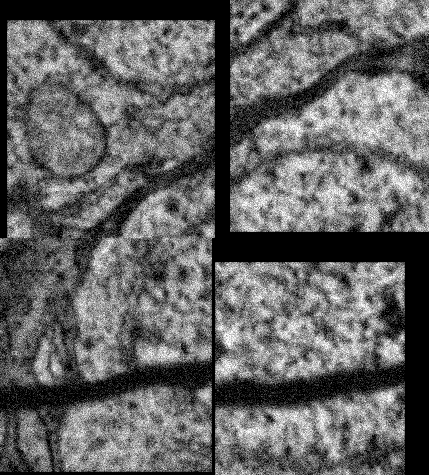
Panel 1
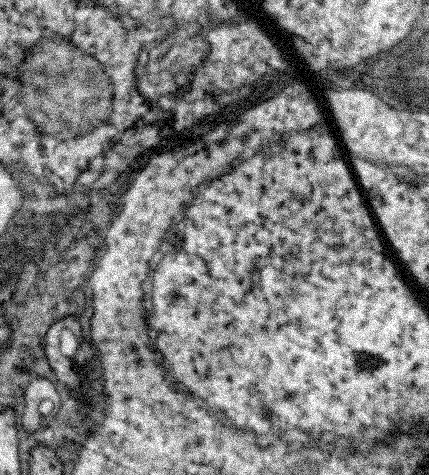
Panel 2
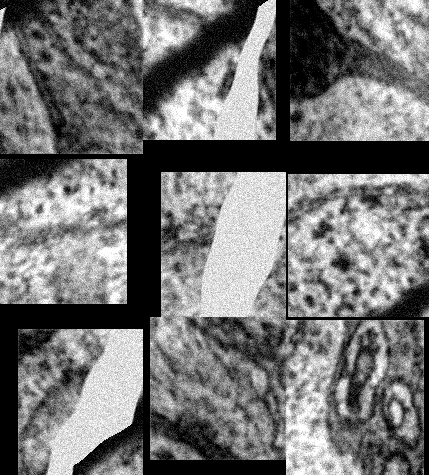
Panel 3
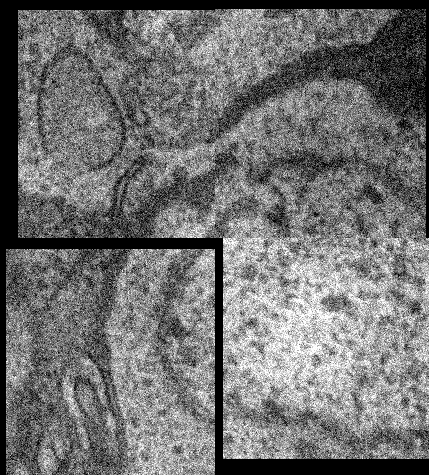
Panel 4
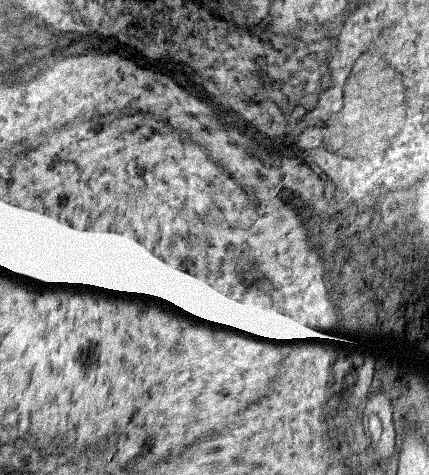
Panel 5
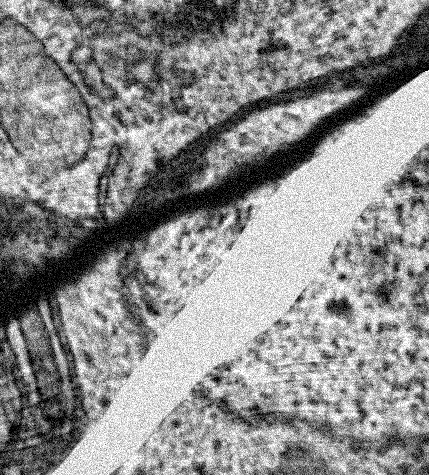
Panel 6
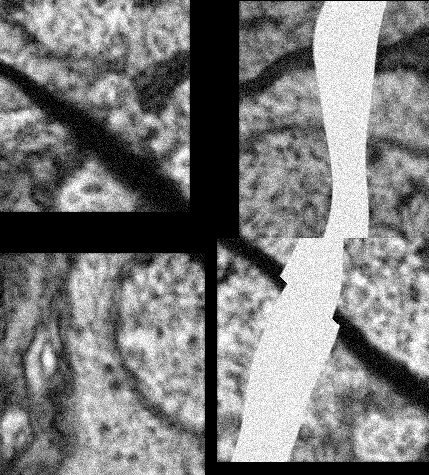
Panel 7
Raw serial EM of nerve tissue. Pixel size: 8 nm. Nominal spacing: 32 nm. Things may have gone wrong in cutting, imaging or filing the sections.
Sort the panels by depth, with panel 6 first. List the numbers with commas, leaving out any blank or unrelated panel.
6, 4, 3, 5, 2, 7, 1

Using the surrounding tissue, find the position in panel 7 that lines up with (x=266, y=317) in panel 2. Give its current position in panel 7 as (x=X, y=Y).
(x=237, y=304)

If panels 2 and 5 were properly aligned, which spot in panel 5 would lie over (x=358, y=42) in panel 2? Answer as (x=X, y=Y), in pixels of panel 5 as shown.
(x=57, y=7)

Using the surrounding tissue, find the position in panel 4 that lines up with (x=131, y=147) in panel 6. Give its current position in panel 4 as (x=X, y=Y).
(x=154, y=161)

